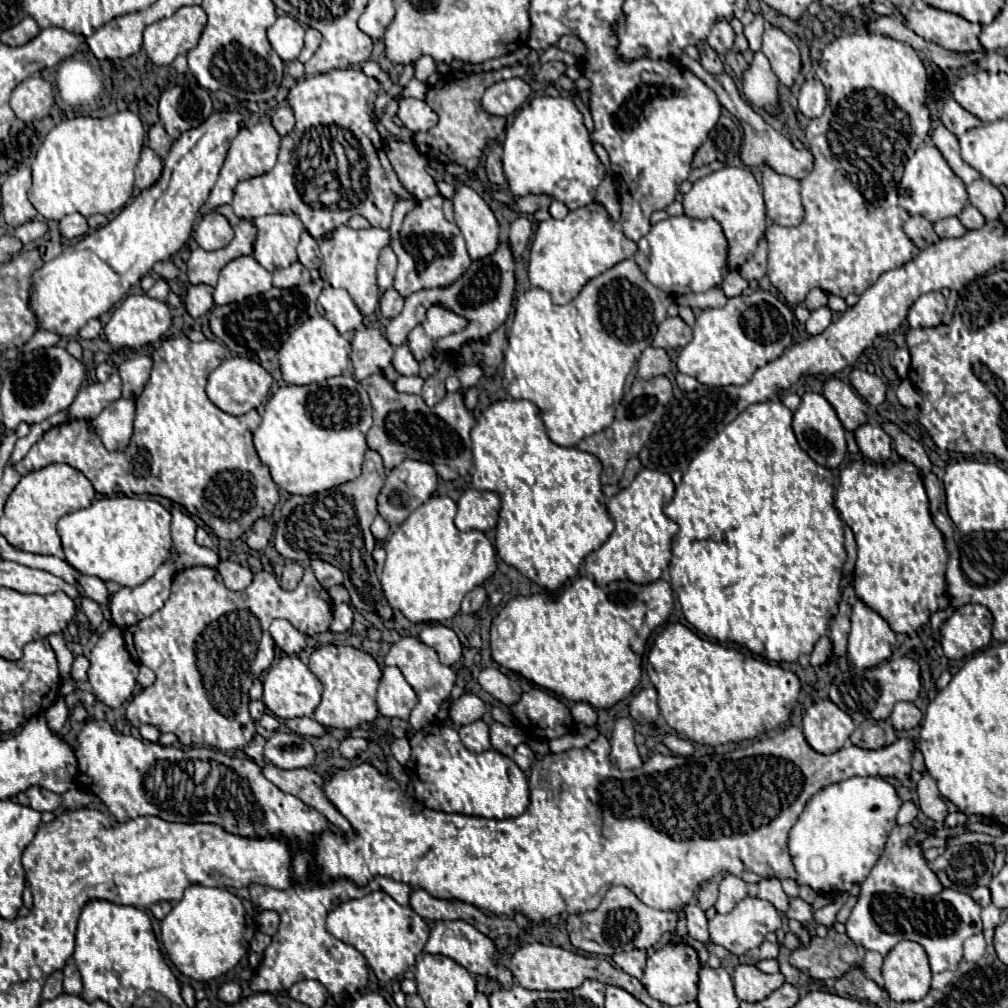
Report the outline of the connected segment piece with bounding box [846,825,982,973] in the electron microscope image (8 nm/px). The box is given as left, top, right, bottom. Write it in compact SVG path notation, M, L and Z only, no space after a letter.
M896 825L892 829L880 861L862 883L860 899L846 921L846 935L864 949L880 955L886 955L904 939L916 941L926 949L932 973L946 969L956 971L964 953L962 943L982 931L982 907L970 895L944 889L940 881L936 881L936 875L928 869L920 847L904 845L904 841L914 833L916 829L912 825Z

